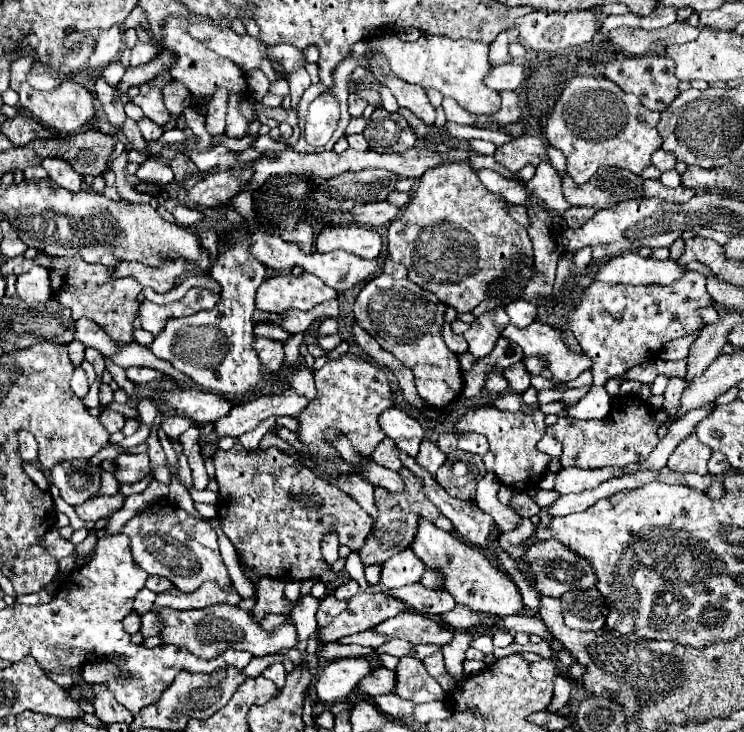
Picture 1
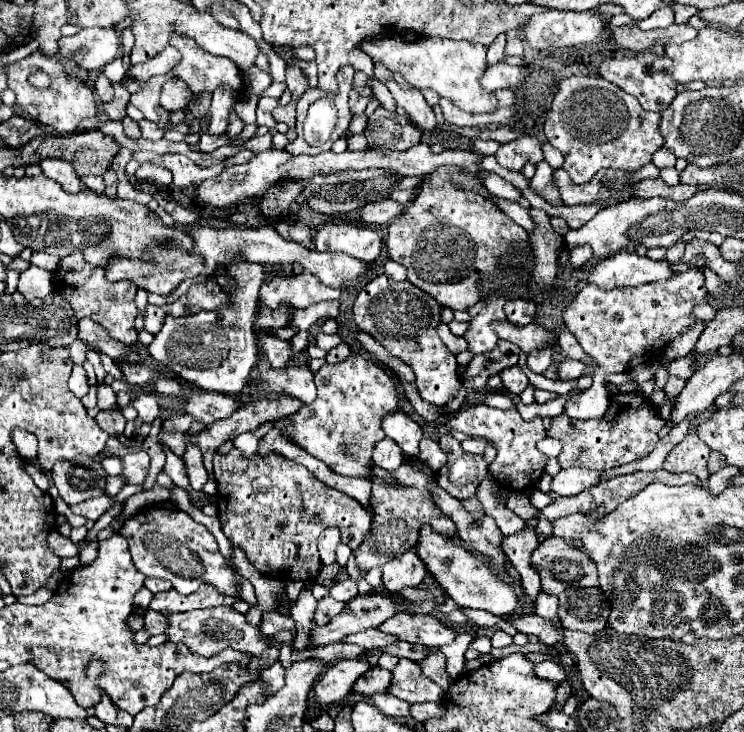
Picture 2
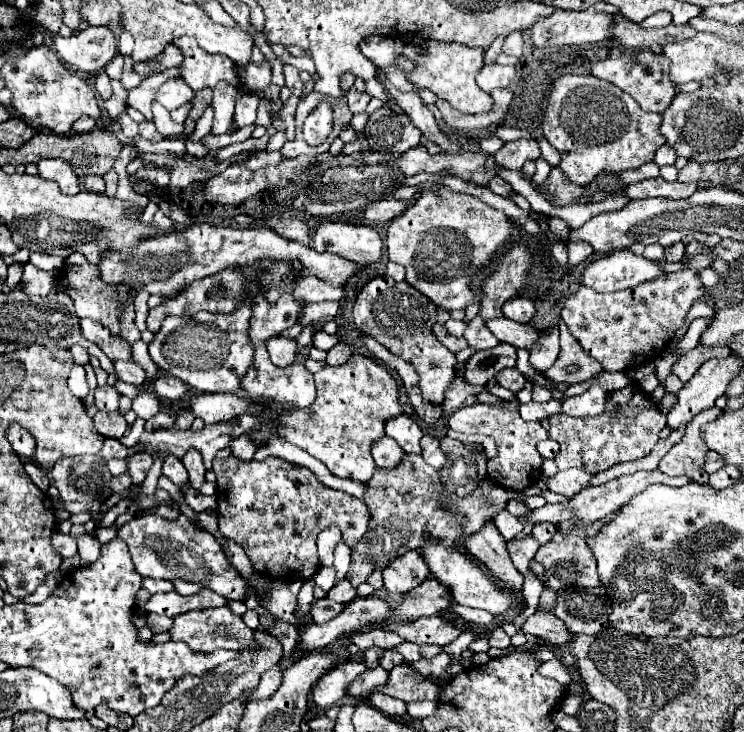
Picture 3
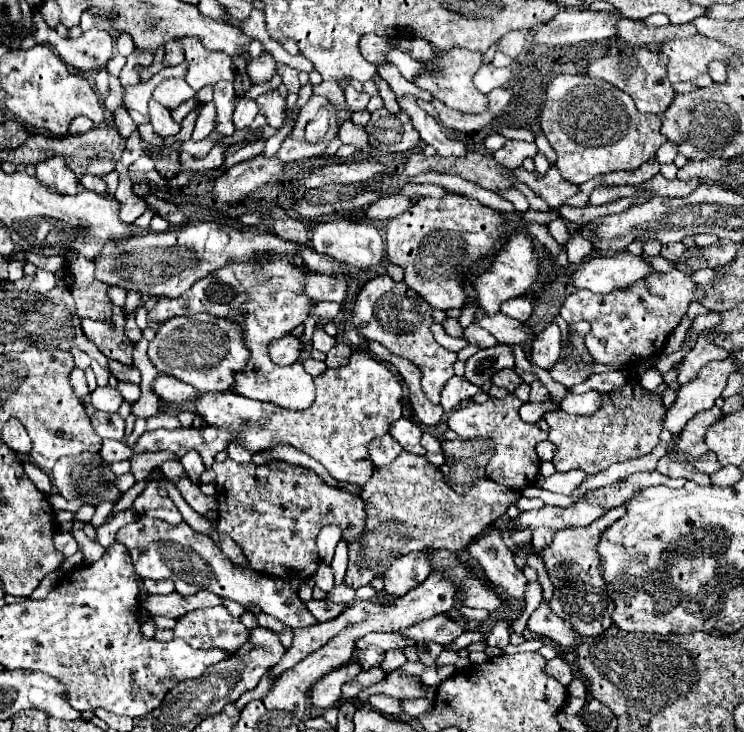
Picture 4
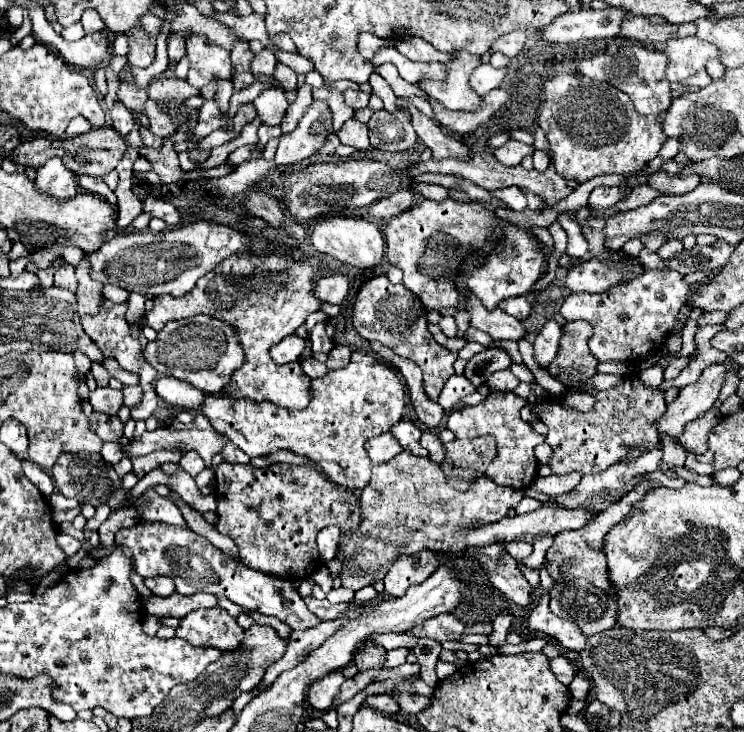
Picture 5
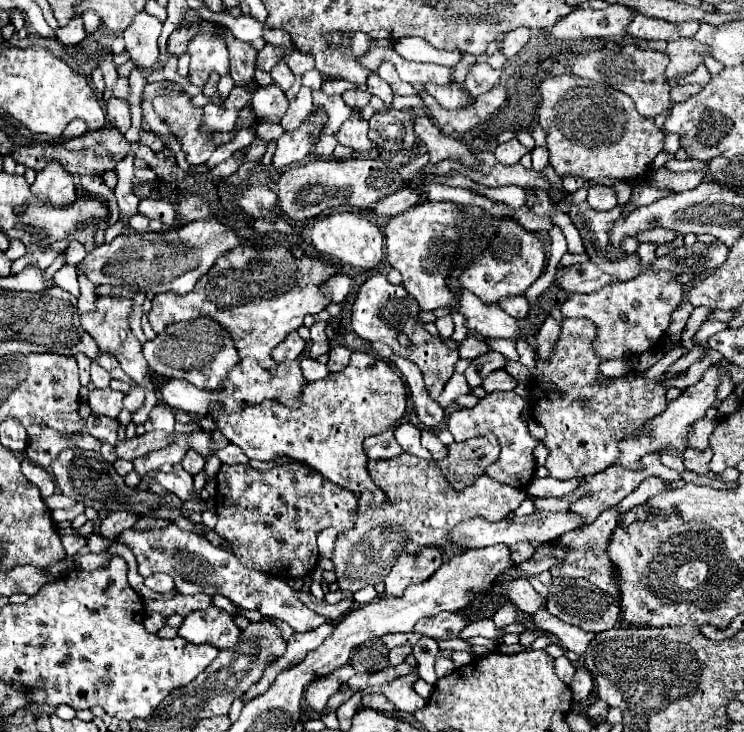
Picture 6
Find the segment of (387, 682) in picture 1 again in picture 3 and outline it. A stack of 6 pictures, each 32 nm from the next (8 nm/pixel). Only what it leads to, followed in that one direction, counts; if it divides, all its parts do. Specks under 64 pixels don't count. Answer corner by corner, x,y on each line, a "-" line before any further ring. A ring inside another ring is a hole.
370,668
370,670
366,670
366,672
362,672
348,688
346,688
346,694
348,696
360,696
360,694
364,694
366,690
370,690
370,688
376,688
376,686
382,686
382,684
386,684
386,680
388,680
388,672
384,670
384,668

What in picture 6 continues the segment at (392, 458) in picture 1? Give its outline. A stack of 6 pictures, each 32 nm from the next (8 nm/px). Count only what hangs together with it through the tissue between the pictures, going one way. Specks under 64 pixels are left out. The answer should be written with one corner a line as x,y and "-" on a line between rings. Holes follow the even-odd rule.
404,416
402,418
398,418
396,420
396,424
394,426
390,426
388,430
384,430
384,432
380,432
380,434
374,434
374,436
368,436
366,440
364,440
364,452
366,452
366,456
368,458
394,458
394,456
398,456
400,452
402,452
402,448
400,448
400,444
396,442
396,438
394,438
394,428
396,426
400,426
404,422

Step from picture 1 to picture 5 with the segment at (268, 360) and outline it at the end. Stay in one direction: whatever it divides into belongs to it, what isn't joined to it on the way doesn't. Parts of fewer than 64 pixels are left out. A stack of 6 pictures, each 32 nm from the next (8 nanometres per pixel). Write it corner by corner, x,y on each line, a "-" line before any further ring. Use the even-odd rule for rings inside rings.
290,334
290,336
286,336
280,344
276,344
276,346
272,348
270,356
272,356
274,362
278,362
278,364
286,364
286,362
294,362
294,360
298,360
298,358
302,356
304,348
306,348
306,340
298,338
296,334

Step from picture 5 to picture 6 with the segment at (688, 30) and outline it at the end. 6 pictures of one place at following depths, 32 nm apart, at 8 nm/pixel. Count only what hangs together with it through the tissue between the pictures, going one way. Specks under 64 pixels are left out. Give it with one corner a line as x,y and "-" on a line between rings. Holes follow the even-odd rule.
638,14
636,20
626,28
626,34
630,34
634,40
678,40
678,38
694,38
696,30
700,28
700,22
680,22
672,24
662,18
650,18
644,14

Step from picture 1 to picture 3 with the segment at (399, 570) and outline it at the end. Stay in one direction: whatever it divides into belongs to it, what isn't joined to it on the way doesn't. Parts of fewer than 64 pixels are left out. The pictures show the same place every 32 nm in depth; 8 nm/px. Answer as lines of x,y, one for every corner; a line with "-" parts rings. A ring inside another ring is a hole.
408,552
404,556
398,556
388,568
384,568
384,588
390,594
404,594
416,588
416,584
422,584
430,568
420,552

